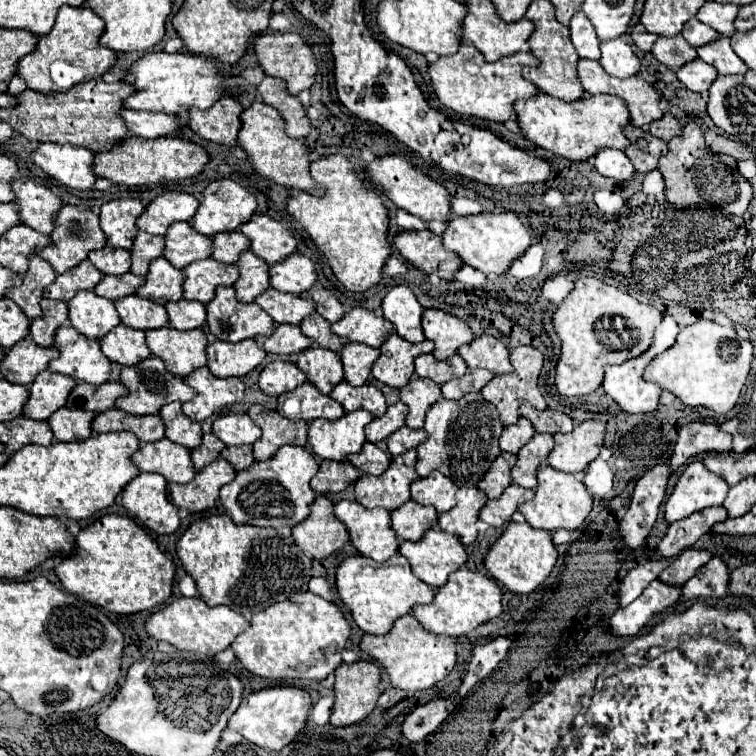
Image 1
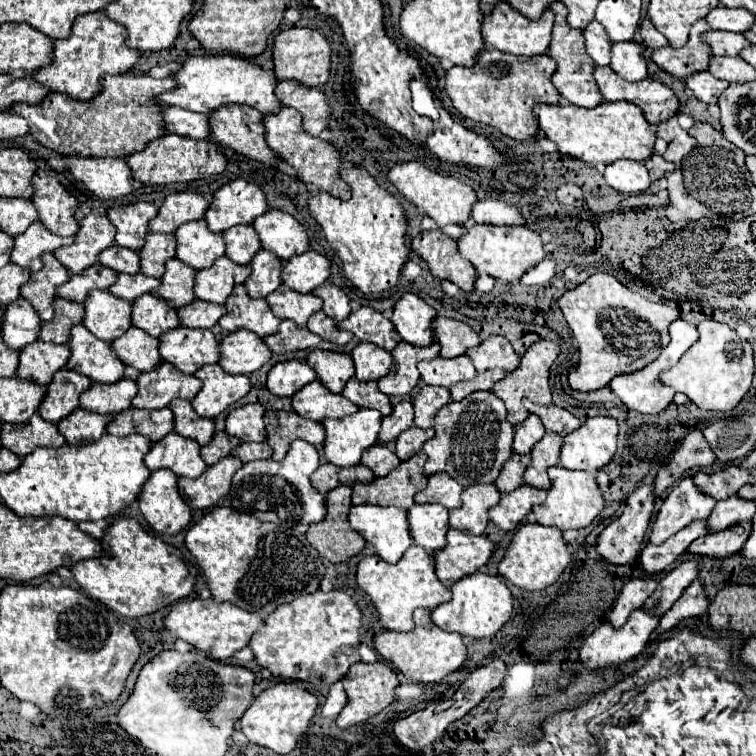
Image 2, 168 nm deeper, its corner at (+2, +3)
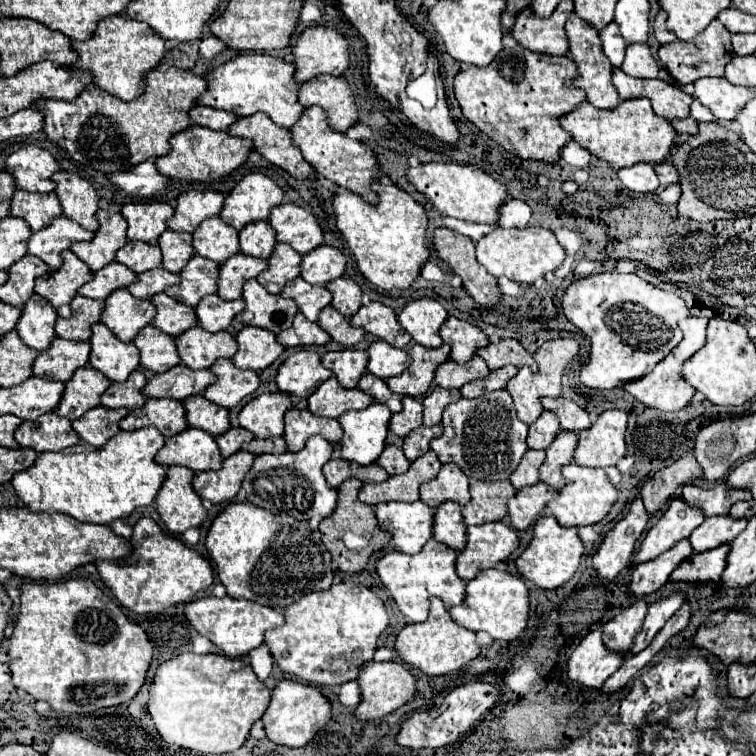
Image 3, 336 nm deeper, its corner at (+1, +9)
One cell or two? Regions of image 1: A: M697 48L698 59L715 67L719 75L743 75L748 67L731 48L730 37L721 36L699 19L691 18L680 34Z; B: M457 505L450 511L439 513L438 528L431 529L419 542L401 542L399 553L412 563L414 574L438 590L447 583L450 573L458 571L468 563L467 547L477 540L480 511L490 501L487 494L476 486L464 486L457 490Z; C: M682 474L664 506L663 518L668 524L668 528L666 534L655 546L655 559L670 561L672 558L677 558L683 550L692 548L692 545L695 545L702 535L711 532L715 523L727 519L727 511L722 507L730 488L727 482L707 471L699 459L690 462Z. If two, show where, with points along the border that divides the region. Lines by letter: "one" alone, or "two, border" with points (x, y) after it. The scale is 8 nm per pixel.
A: two, border (722, 36), (716, 41), (708, 42), (697, 48)
B: two, border (438, 528), (440, 527), (447, 532), (451, 532), (467, 546)
C: two, border (721, 506), (708, 506), (705, 509), (696, 510), (668, 525)

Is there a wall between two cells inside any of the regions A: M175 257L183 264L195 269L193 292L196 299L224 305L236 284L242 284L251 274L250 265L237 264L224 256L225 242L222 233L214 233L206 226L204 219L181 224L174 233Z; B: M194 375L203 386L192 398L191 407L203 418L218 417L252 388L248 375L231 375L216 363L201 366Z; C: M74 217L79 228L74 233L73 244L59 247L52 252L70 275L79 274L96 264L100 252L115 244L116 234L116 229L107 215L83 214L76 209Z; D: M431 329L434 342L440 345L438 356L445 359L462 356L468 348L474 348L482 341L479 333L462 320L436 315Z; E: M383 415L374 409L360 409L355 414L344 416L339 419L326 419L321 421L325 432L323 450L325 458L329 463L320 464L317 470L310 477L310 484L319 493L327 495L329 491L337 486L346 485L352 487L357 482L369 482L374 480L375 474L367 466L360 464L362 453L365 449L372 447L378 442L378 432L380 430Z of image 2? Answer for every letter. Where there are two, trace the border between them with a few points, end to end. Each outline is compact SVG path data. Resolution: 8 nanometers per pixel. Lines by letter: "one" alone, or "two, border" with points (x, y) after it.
A: two, border (223, 255), (221, 254), (217, 257), (208, 267), (202, 267), (196, 271)
B: one
C: one
D: one
E: two, border (329, 463), (341, 466), (359, 463)

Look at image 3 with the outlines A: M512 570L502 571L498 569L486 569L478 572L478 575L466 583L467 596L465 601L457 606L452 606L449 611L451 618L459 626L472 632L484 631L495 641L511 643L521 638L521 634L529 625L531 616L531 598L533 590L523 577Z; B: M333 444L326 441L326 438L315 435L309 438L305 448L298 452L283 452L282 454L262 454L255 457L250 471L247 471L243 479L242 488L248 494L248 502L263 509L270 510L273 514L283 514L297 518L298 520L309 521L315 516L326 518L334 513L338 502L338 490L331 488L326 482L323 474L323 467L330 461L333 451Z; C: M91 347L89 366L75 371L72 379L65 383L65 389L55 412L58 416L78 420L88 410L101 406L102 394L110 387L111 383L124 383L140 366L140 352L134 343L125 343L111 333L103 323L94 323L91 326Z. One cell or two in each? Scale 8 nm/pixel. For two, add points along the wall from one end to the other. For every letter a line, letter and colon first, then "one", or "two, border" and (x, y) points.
A: one
B: one
C: two, border (89, 366), (97, 369), (110, 383)

